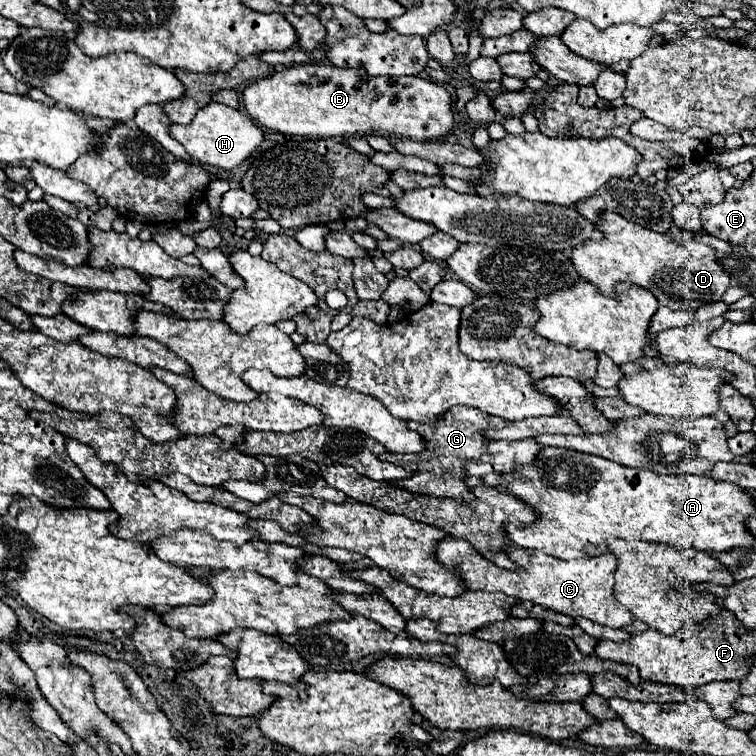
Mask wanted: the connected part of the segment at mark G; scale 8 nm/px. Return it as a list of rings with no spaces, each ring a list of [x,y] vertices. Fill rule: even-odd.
[[[457,406],[449,418],[443,418],[441,422],[435,424],[421,424],[421,422],[407,422],[407,426],[415,432],[419,432],[425,438],[425,450],[419,454],[393,454],[385,452],[379,458],[387,460],[391,464],[403,466],[407,470],[413,470],[415,474],[405,480],[395,480],[397,486],[413,490],[417,494],[427,494],[427,496],[437,496],[437,498],[453,498],[453,500],[473,500],[471,488],[465,484],[465,478],[469,476],[465,472],[465,464],[469,460],[479,460],[487,452],[487,442],[489,438],[485,436],[485,430],[489,428],[501,428],[507,426],[507,420],[485,414],[477,408],[467,408],[467,406]]]

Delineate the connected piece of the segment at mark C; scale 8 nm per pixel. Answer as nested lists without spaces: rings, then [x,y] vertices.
[[[455,536],[439,542],[437,558],[445,566],[457,564],[461,570],[463,582],[469,590],[503,592],[509,596],[517,596],[521,600],[531,600],[547,610],[555,610],[573,618],[579,618],[579,616],[589,618],[609,628],[623,628],[637,620],[613,596],[615,572],[619,566],[619,560],[613,554],[601,554],[595,558],[581,558],[581,560],[561,560],[561,558],[547,556],[537,550],[525,550],[525,548],[511,548],[507,550],[507,554],[511,554],[513,562],[525,568],[521,572],[509,572],[505,568],[499,568],[497,564],[477,554],[477,550],[469,542],[465,542],[463,538],[455,538]]]

